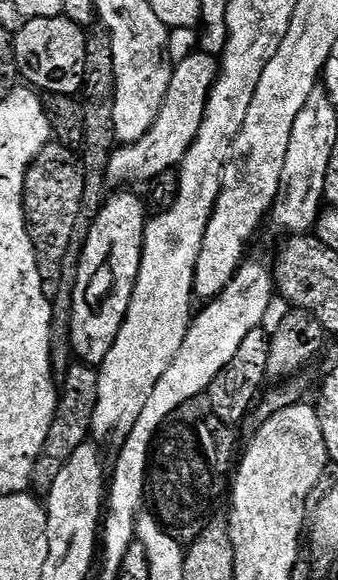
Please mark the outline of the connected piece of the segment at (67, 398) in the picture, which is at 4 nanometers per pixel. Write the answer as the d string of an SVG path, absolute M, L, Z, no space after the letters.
M75 362L67 372L67 377L62 377L59 405L53 418L53 426L49 426L49 438L45 438L43 452L37 458L37 466L33 466L31 475L31 488L36 493L45 494L53 486L57 474L61 474L61 466L77 450L77 446L88 443L92 435L91 423L93 410L97 410L97 382L99 373L92 365Z

